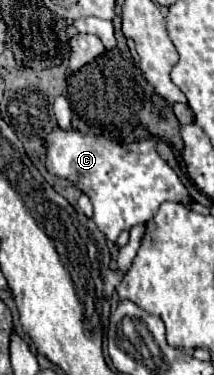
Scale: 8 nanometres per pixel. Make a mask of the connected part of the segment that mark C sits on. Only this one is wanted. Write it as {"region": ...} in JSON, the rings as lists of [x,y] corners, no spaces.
{"region":[[[59,125],[47,135],[47,151],[45,151],[45,167],[53,177],[67,179],[71,185],[79,187],[93,205],[93,221],[99,227],[99,231],[107,237],[107,241],[115,243],[121,231],[129,231],[135,225],[145,225],[155,217],[157,209],[165,201],[175,201],[183,205],[191,205],[193,197],[189,195],[187,187],[179,179],[179,175],[173,171],[173,167],[167,165],[167,161],[157,153],[155,141],[141,139],[135,143],[123,143],[117,135],[107,135],[97,127],[87,127],[87,131],[79,129],[61,129]]]}

